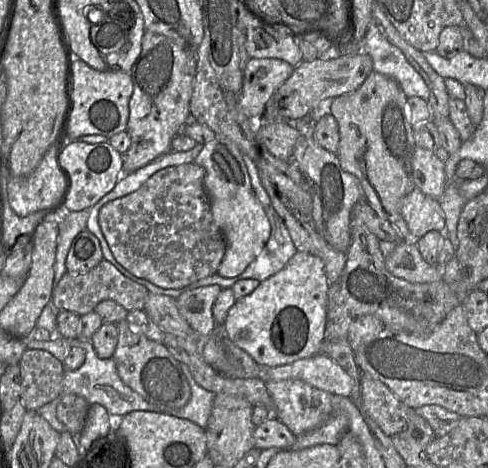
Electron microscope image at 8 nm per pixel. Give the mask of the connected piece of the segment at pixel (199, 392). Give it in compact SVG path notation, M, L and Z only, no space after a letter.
M180 363L180 366L190 385L191 396L184 407L173 411L171 415L190 420L204 429L211 413L215 393L200 386L186 364Z

